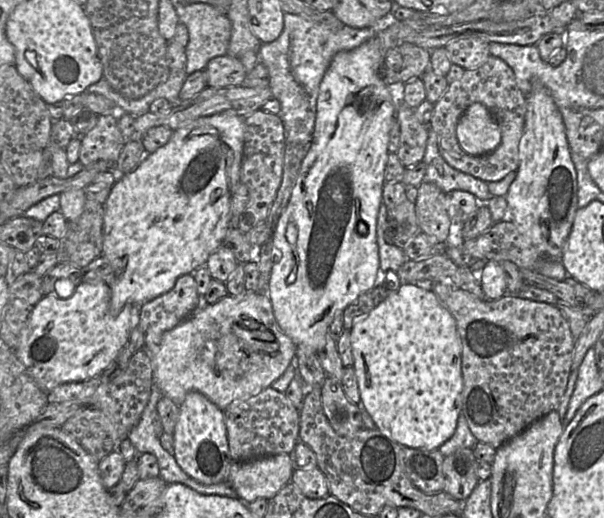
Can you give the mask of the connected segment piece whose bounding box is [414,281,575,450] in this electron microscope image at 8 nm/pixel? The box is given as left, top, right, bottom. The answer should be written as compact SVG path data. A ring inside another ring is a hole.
M452 282L414 283L421 287L429 287L438 300L447 308L455 321L456 329L461 341L461 371L463 378L463 406L462 414L465 416L469 429L480 442L490 444L496 450L514 436L521 433L532 423L557 410L565 392L570 371L572 370L572 358L575 339L573 338L569 323L563 313L554 305L522 299L518 296L505 294L497 300L479 299L468 291L456 287Z

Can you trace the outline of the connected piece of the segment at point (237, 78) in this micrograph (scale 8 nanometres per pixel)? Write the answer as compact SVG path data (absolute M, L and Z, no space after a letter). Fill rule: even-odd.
M225 54L211 59L205 67L207 87L242 85L247 73L240 58Z

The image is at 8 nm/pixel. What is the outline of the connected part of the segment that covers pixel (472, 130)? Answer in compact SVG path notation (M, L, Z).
M473 103L465 110L458 121L456 135L461 148L474 156L492 152L501 142L495 117L481 103Z

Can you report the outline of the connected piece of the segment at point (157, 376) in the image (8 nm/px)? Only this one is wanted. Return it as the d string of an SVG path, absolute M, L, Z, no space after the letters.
M244 291L239 295L227 295L214 304L209 304L201 310L196 310L189 318L178 324L173 329L165 332L162 336L160 345L156 351L150 353L152 360L152 372L154 383L160 388L163 396L170 398L175 404L180 406L190 391L198 391L206 396L211 402L224 410L231 402L238 399L247 399L271 387L291 364L296 355L296 345L280 328L274 316L272 303L265 292Z

